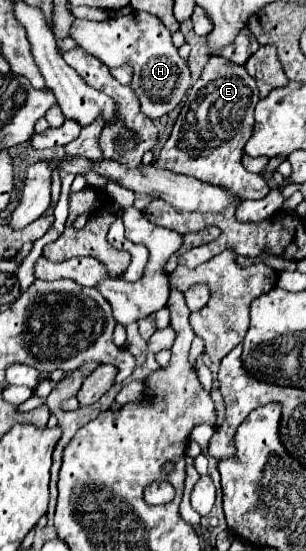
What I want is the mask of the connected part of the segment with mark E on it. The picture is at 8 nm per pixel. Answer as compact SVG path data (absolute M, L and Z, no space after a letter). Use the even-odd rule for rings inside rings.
M213 56L207 62L201 78L187 92L187 98L183 102L179 118L173 126L173 132L171 132L169 140L165 142L155 166L177 172L177 174L189 174L189 176L195 176L203 182L225 184L225 188L229 188L231 192L237 192L241 196L241 200L247 200L247 198L255 200L255 198L267 196L269 186L267 186L265 178L261 174L247 172L245 166L241 164L241 158L245 152L245 142L253 134L253 124L255 124L253 110L255 110L257 102L259 102L259 90L257 90L253 76L247 74L245 66L239 66L231 60L225 60L223 56Z

